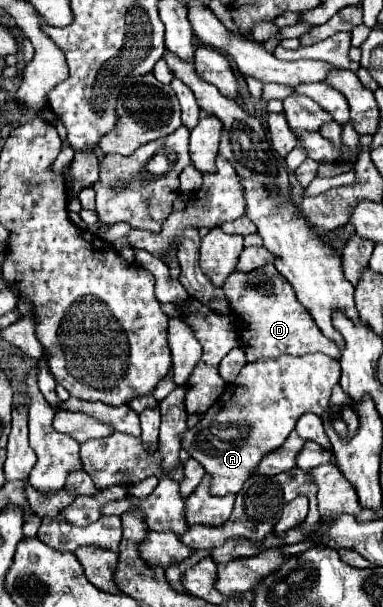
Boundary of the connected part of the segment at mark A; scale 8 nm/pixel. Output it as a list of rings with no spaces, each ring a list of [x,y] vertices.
[[[321,353],[305,355],[305,357],[291,357],[281,355],[277,359],[257,359],[253,363],[247,363],[237,379],[225,387],[225,395],[209,407],[209,411],[203,415],[203,419],[189,431],[185,431],[183,447],[191,453],[193,459],[197,459],[207,473],[213,475],[211,491],[213,495],[227,495],[227,493],[239,493],[243,483],[255,473],[259,461],[277,451],[289,433],[295,429],[297,419],[303,413],[313,411],[321,416],[329,408],[331,391],[339,383],[339,361],[331,359]]]

